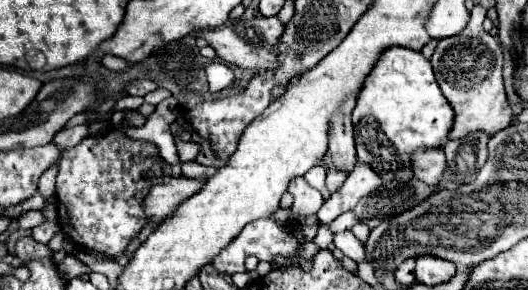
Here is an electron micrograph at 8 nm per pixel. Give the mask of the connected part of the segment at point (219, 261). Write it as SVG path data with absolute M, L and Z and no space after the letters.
M263 218L263 220L249 222L249 226L245 226L245 230L241 230L241 234L227 248L223 248L217 254L217 258L213 260L213 266L215 266L215 270L219 270L223 274L245 272L245 258L247 256L257 256L259 260L265 260L265 262L275 262L277 256L293 260L297 248L299 248L299 242L297 242L291 226L279 226L271 218Z

